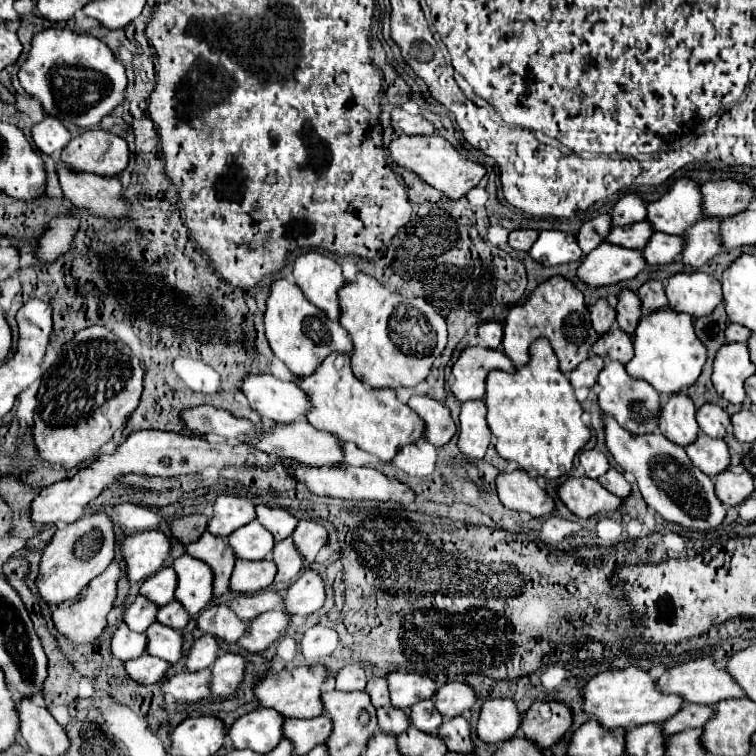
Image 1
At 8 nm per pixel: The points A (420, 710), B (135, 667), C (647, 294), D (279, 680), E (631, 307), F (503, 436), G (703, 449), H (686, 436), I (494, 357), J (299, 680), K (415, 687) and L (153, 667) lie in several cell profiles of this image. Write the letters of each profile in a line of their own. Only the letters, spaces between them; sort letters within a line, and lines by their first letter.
A
B L
C
D J
E
F
G
H
I
K

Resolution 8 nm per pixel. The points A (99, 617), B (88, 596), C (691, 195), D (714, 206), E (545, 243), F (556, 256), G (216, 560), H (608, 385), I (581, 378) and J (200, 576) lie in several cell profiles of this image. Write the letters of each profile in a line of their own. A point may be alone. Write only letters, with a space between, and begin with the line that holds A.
A B
C
D
E F
G
H
I
J

